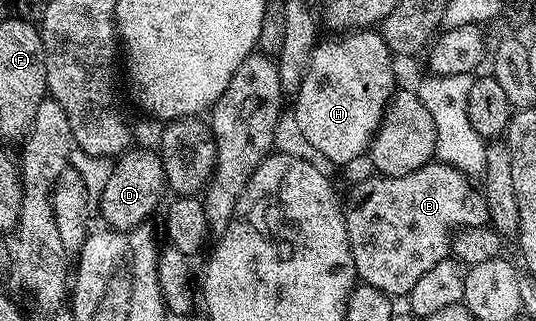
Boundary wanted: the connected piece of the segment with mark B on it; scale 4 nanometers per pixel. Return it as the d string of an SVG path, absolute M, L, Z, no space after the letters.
M434 160L423 168L407 176L387 178L372 176L365 178L349 194L349 206L344 207L347 240L351 248L353 263L358 279L371 288L390 296L408 296L415 283L435 264L439 264L451 254L451 231L462 225L463 219L469 220L473 210L469 205L475 200L475 190L465 190L470 179L462 171L450 166L448 162Z

